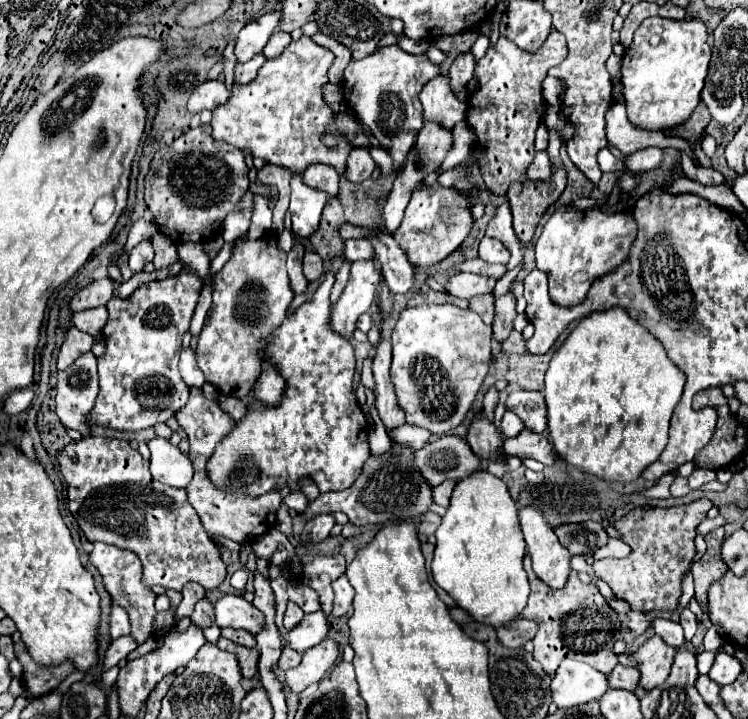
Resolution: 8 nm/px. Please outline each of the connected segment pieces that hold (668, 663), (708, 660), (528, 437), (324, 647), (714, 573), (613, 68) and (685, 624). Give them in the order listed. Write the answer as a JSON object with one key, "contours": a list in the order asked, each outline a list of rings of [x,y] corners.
{"contours":[[[[660,636],[648,638],[634,654],[638,662],[638,670],[642,672],[638,686],[650,690],[662,684],[670,674],[674,654],[676,654],[676,648],[668,646]]],[[[719,650],[703,651],[697,656],[697,668],[698,668],[699,674],[708,675],[711,669],[711,666],[714,663],[714,659],[718,653],[719,653]]],[[[524,428],[514,438],[506,438],[502,452],[506,456],[518,456],[522,460],[534,458],[544,466],[554,466],[560,460],[548,440],[548,434],[536,434],[536,432],[530,432],[528,428]]],[[[326,638],[322,640],[322,644],[316,644],[304,654],[302,664],[298,668],[292,668],[286,672],[284,682],[292,688],[292,692],[302,692],[310,684],[320,682],[322,676],[336,664],[338,656],[340,656],[338,642],[332,638]]],[[[716,528],[716,530],[708,532],[704,536],[704,540],[708,544],[708,550],[696,564],[692,564],[692,576],[694,576],[694,584],[696,584],[696,600],[702,608],[702,612],[708,614],[706,612],[706,600],[708,600],[710,584],[722,580],[722,576],[728,570],[726,564],[722,562],[722,556],[720,556],[720,544],[724,540],[724,528]]],[[[612,54],[612,56],[608,58],[608,62],[606,62],[606,68],[608,68],[612,80],[614,80],[614,82],[620,82],[620,78],[622,78],[622,60]]],[[[684,608],[684,612],[680,614],[680,626],[684,628],[684,636],[686,636],[686,642],[692,640],[696,628],[698,628],[698,620],[694,616],[694,612],[690,608]]]]}

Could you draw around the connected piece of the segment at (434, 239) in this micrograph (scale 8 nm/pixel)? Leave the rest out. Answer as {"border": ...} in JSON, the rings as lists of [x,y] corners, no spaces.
{"border":[[[418,184],[414,196],[406,208],[400,228],[392,234],[398,246],[406,252],[412,266],[434,266],[446,260],[454,250],[462,246],[474,226],[470,214],[470,198],[456,188],[444,188],[440,184]]]}

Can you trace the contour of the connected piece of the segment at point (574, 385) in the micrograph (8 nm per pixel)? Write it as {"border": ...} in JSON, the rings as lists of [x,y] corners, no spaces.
{"border":[[[608,308],[608,310],[602,310],[602,312],[592,312],[590,316],[580,320],[576,324],[576,328],[568,334],[568,338],[562,342],[562,346],[552,356],[550,366],[546,370],[544,398],[546,398],[546,406],[548,406],[548,434],[550,434],[550,440],[556,448],[556,452],[568,464],[580,468],[582,472],[594,474],[598,478],[622,480],[622,482],[636,480],[646,466],[650,466],[652,462],[658,460],[658,456],[662,454],[662,450],[668,442],[668,426],[670,426],[670,418],[674,414],[674,408],[680,402],[682,388],[684,388],[684,382],[686,382],[684,378],[686,378],[684,372],[680,368],[676,368],[676,364],[666,356],[666,350],[662,348],[662,342],[656,336],[650,336],[650,332],[646,332],[634,318],[630,318],[624,308]]]}

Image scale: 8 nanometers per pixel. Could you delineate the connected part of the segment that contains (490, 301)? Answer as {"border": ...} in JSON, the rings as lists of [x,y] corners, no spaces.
{"border":[[[492,294],[476,296],[470,300],[470,310],[478,312],[482,318],[492,318],[492,308],[494,308],[494,296]]]}

